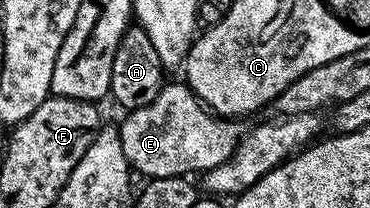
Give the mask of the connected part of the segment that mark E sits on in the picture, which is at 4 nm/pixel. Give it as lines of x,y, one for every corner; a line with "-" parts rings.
185,82
179,84
167,83
158,91
158,97
148,106
131,108
118,124
118,133
124,146
124,158
130,163
131,169
138,172
142,178
155,180
156,178
172,178
173,176
189,177
190,172
205,174
216,166
220,166
236,150
242,139
243,129
238,129
239,121
234,118
223,118
207,110
202,101
194,95
190,85

